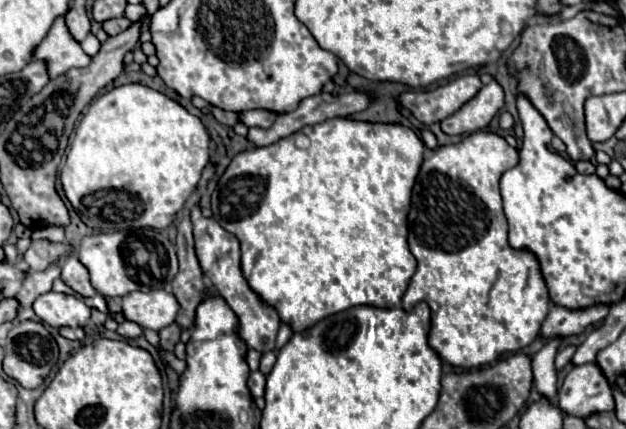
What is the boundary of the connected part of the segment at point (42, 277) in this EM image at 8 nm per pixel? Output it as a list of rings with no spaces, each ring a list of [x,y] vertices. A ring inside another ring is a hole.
[[[59,261],[51,263],[49,269],[45,269],[45,271],[39,271],[39,273],[29,271],[27,277],[25,277],[25,281],[23,281],[23,287],[21,287],[19,295],[17,295],[17,301],[19,301],[21,309],[23,309],[23,307],[31,307],[31,303],[33,303],[39,295],[49,293],[49,291],[51,291],[51,283],[59,277],[59,273],[61,273]]]

